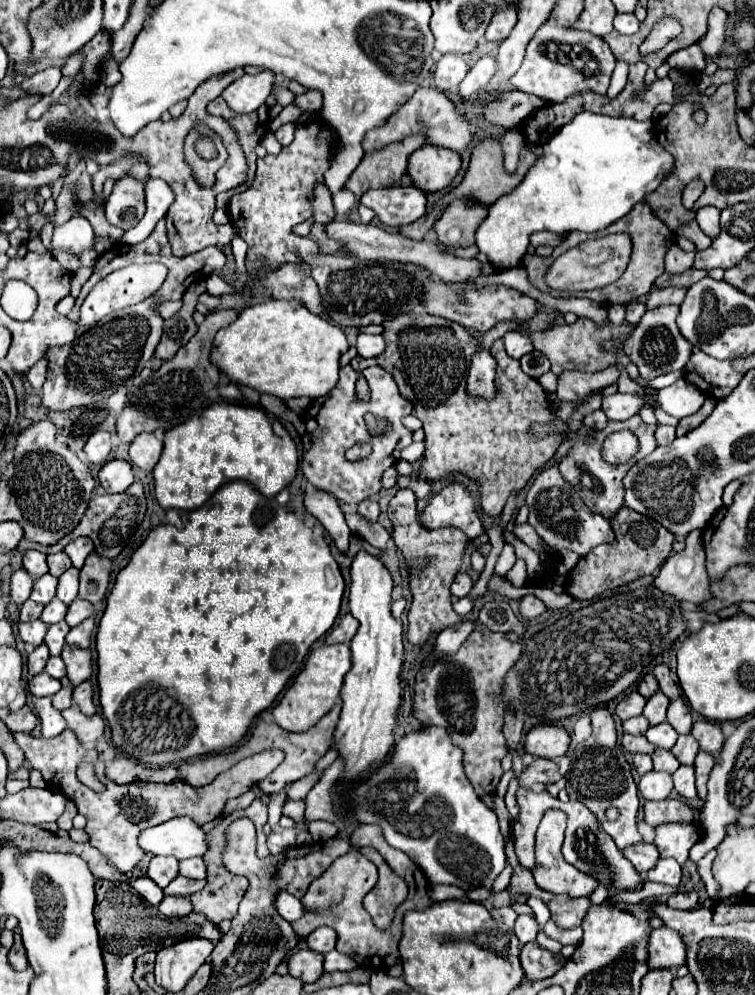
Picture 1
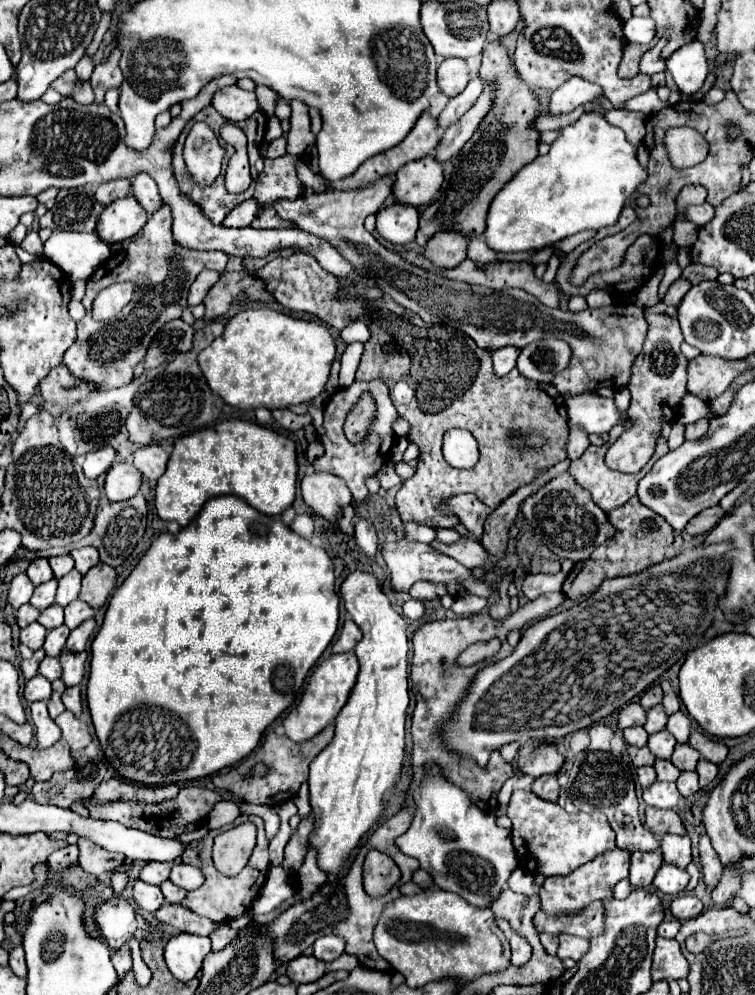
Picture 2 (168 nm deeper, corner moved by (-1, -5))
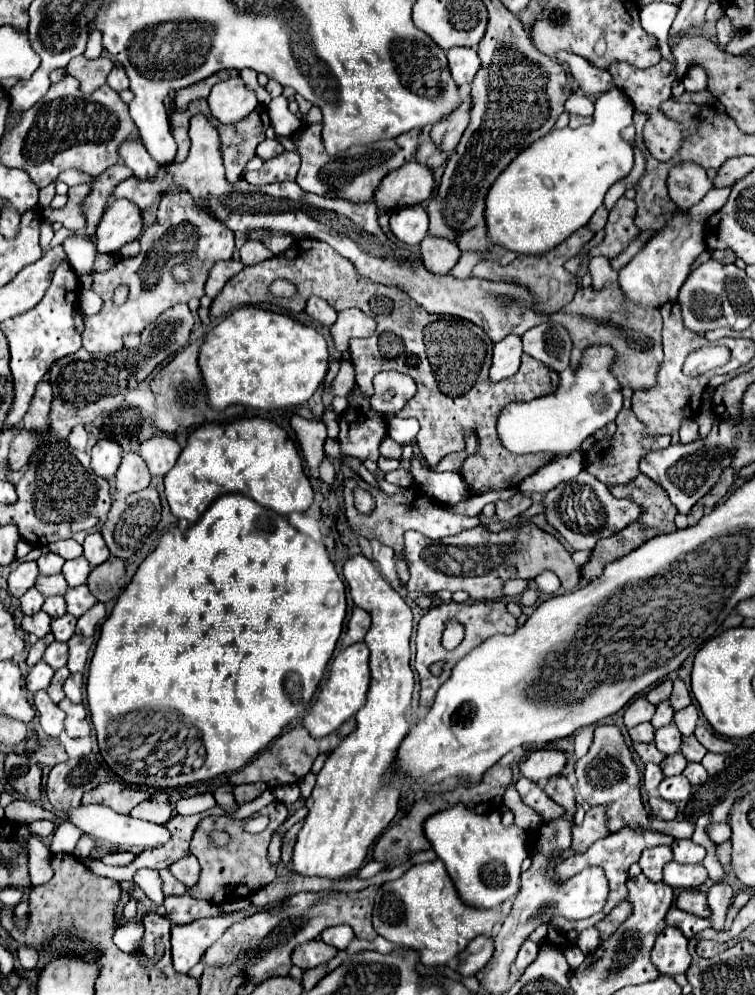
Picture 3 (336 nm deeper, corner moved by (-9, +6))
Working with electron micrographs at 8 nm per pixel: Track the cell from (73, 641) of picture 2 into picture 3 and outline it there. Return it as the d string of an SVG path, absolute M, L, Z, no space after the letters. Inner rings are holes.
M96 603L94 607L90 607L90 609L78 619L76 633L78 633L78 635L84 635L84 637L92 637L94 631L96 631L96 625L98 625L104 617L106 617L104 603Z

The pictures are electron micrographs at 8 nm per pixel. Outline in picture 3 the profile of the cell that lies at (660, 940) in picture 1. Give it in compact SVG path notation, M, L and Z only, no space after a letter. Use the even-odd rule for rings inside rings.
M666 927L664 933L656 939L656 945L652 949L652 963L662 975L678 975L686 973L690 965L690 953L688 953L688 939L682 935L676 927Z

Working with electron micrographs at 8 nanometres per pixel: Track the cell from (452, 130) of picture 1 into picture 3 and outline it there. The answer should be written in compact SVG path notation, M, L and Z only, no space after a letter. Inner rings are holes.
M316 123L316 125L302 125L298 131L292 133L292 141L302 159L296 183L308 193L316 193L324 197L340 197L344 201L358 203L358 205L374 197L376 187L390 171L412 161L412 153L416 153L418 135L420 135L420 131L414 129L412 133L402 133L392 141L376 141L372 145L352 147L338 155L328 155L324 151L320 131L322 131L322 125Z

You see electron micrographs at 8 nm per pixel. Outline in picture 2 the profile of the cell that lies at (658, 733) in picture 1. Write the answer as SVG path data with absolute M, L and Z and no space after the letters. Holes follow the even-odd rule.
M666 728L648 738L648 748L654 752L656 758L670 758L674 752L674 746L676 746L676 740Z

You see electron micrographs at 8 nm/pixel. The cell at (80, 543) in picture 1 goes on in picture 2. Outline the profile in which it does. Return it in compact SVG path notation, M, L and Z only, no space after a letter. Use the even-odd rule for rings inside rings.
M86 546L86 548L76 548L76 550L70 552L70 556L74 558L76 570L78 570L80 574L86 574L92 566L96 566L96 564L100 562L96 548L90 548L90 546Z

